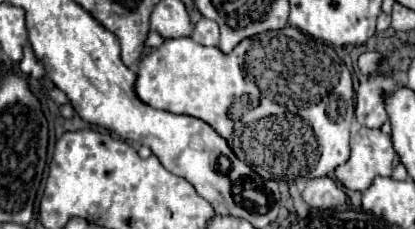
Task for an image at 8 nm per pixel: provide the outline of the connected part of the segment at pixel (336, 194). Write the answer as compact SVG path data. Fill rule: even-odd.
M328 177L308 179L306 187L302 191L302 199L308 205L320 207L320 209L328 209L328 207L336 207L336 205L348 203L348 197L342 193L342 189L338 187L338 183L334 183Z

